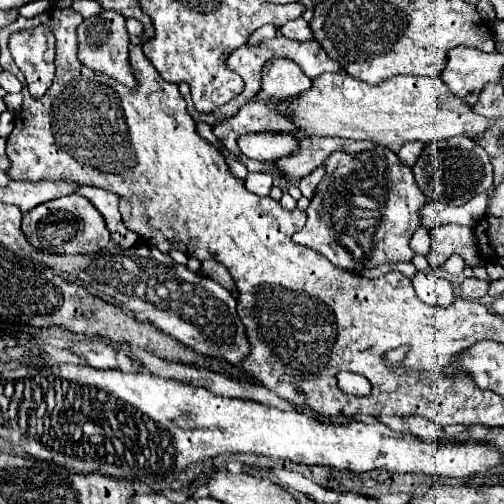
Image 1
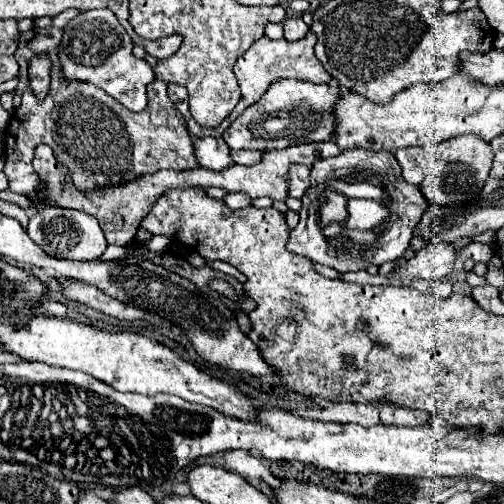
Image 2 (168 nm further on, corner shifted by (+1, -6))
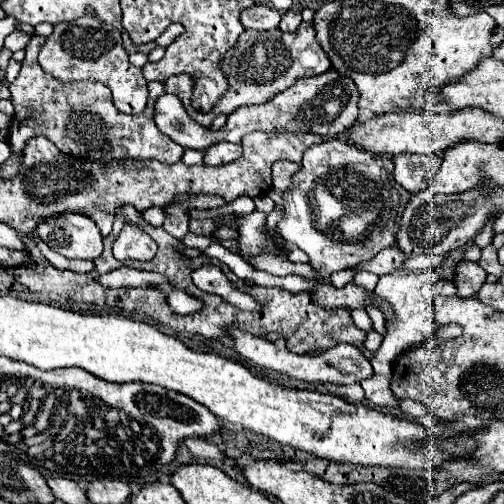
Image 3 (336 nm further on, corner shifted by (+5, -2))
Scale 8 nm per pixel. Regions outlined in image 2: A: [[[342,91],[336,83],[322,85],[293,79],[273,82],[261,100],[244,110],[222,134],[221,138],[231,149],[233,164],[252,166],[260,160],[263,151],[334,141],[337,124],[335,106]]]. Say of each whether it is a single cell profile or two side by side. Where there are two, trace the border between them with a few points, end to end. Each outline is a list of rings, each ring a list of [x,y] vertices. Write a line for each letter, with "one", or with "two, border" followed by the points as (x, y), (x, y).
A: two, border (231, 150), (250, 148), (261, 152)

